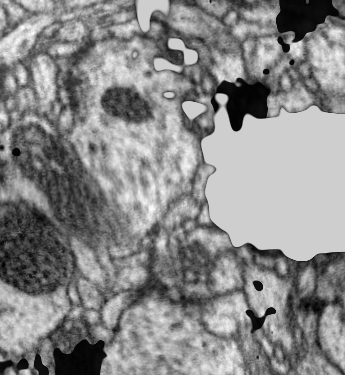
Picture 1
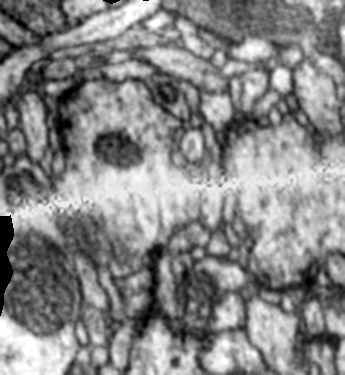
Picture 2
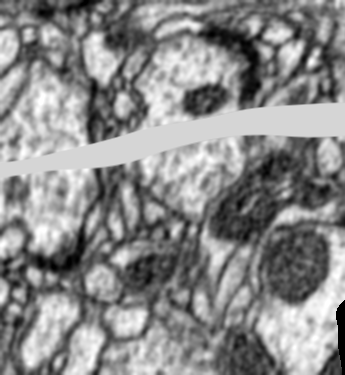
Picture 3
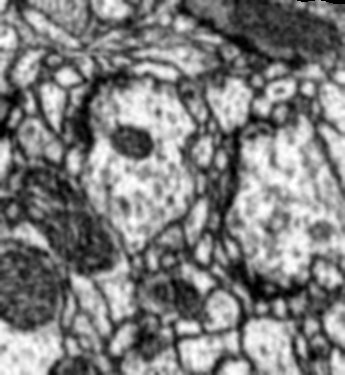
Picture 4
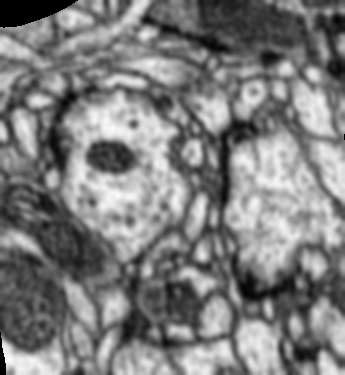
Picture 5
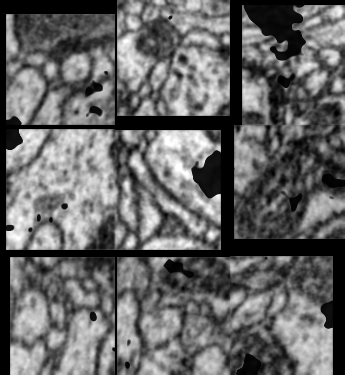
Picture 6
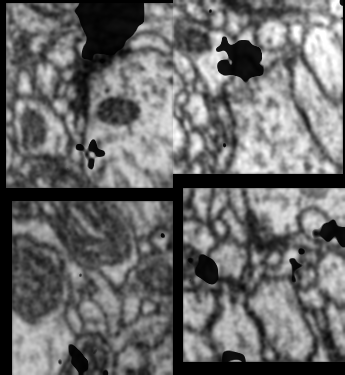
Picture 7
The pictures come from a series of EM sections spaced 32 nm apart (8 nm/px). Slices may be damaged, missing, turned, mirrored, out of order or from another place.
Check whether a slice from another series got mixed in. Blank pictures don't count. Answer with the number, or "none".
none

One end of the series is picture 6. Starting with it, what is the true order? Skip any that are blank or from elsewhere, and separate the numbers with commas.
6, 7, 3, 4, 5, 1, 2

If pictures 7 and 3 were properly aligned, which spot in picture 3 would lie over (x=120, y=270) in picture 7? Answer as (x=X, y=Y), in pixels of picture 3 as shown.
(x=216, y=250)

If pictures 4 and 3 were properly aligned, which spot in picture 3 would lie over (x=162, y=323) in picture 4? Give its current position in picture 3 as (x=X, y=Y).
(x=164, y=295)

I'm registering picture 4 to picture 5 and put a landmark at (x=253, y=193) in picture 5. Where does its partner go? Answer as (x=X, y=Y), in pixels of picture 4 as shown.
(x=264, y=197)

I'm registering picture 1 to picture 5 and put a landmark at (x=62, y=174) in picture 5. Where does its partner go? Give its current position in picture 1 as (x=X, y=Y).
(x=76, y=116)

